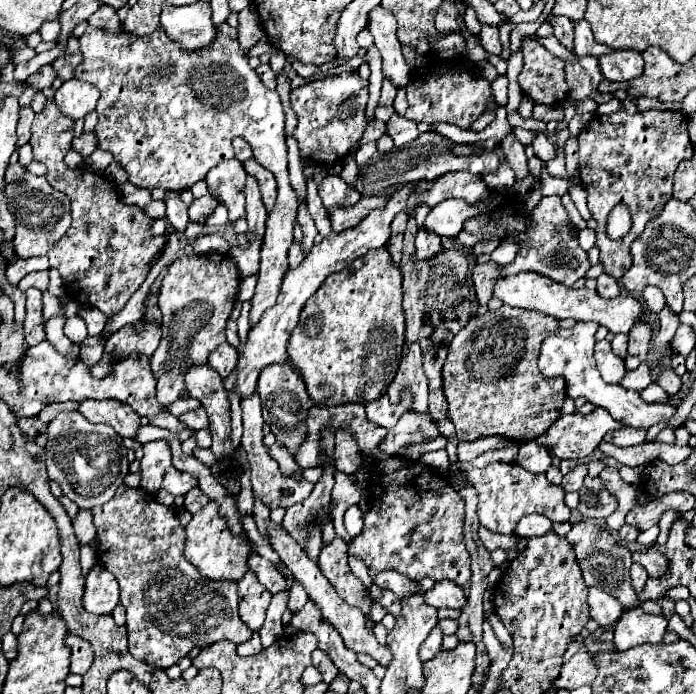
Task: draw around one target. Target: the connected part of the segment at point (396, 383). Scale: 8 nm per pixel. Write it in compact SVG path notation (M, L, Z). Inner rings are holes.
M414 341L410 345L404 345L404 357L400 361L398 373L388 387L388 397L392 403L400 401L398 393L402 387L408 387L414 395L414 411L428 411L428 377L424 375L422 367L422 351L420 345Z

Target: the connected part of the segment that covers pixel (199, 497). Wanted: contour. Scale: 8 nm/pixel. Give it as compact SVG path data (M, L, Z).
M194 487L192 491L188 491L184 497L186 497L186 501L184 501L184 509L190 511L192 515L198 513L198 511L208 503L208 497L206 497L198 487Z

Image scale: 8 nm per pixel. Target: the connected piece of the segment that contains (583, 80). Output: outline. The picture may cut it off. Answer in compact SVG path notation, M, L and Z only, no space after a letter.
M578 63L566 65L566 83L568 83L572 99L592 97L596 103L602 104L614 98L612 93L611 95L602 95L602 93L598 93L598 89L592 89L590 75Z

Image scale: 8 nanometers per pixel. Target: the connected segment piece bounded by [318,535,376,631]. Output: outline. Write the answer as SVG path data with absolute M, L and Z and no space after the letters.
M334 537L332 543L324 545L320 551L320 561L318 561L324 577L328 577L328 581L334 585L334 589L338 591L338 595L354 607L360 607L362 613L366 615L366 629L374 629L374 621L370 617L370 607L372 601L368 597L368 589L366 585L352 575L350 567L348 567L348 545L342 537Z

